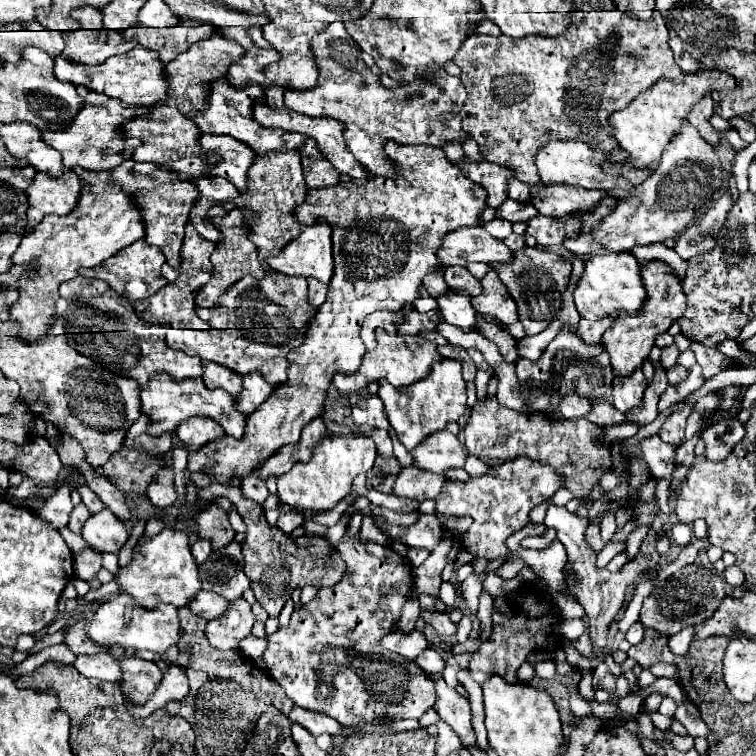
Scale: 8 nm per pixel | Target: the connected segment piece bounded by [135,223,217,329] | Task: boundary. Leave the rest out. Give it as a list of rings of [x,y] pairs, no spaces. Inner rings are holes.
[[[191,223],[185,229],[185,241],[183,241],[183,249],[181,249],[181,271],[179,271],[179,279],[175,283],[169,283],[167,287],[163,287],[161,291],[157,291],[153,297],[141,299],[135,303],[135,311],[137,315],[147,321],[147,323],[161,323],[161,325],[171,325],[171,327],[189,327],[189,329],[207,329],[209,325],[205,321],[201,321],[197,317],[197,305],[195,305],[195,295],[199,293],[199,287],[203,287],[209,277],[211,277],[211,253],[215,251],[217,243],[211,243],[203,237],[199,237],[199,233],[195,231],[195,227],[191,227]]]

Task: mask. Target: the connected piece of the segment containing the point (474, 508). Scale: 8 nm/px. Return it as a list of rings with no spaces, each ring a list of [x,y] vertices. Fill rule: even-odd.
[[[519,457],[513,461],[507,461],[503,465],[497,465],[491,469],[491,473],[483,477],[475,477],[469,481],[451,481],[443,487],[439,497],[435,499],[437,517],[471,517],[471,527],[465,535],[465,547],[485,559],[497,559],[503,553],[503,539],[517,533],[527,525],[529,511],[547,501],[555,489],[559,489],[563,483],[563,477],[553,471],[553,467],[547,467],[543,463],[531,463],[527,457]]]

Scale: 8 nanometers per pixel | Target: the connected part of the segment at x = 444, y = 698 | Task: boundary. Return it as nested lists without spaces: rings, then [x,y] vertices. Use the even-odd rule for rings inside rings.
[[[441,673],[431,675],[437,687],[437,703],[435,709],[439,711],[441,719],[453,727],[453,731],[459,735],[463,745],[477,745],[477,737],[471,725],[471,707],[465,697],[461,697],[455,689],[449,689],[443,681]]]

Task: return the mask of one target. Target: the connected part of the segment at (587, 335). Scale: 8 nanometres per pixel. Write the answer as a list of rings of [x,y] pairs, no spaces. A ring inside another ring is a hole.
[[[581,319],[581,321],[579,321],[579,331],[577,331],[577,335],[579,335],[585,343],[589,343],[589,345],[599,343],[601,337],[603,337],[603,331],[607,331],[607,327],[611,327],[611,323],[613,323],[613,319],[599,319],[599,321]]]

